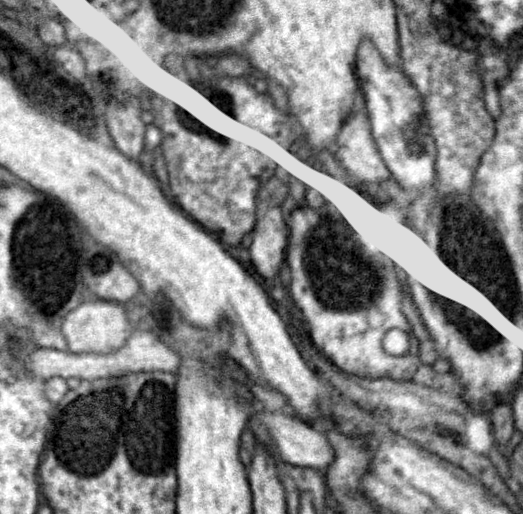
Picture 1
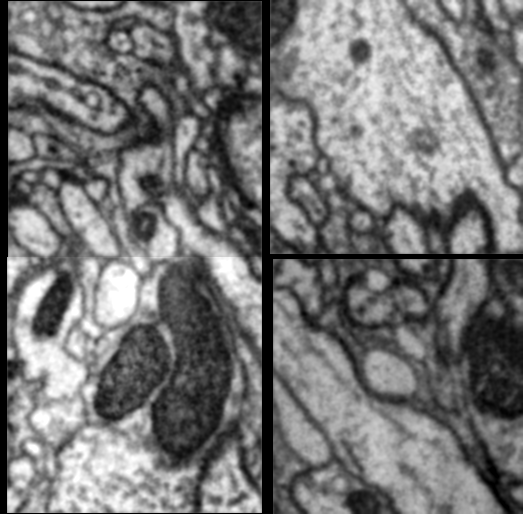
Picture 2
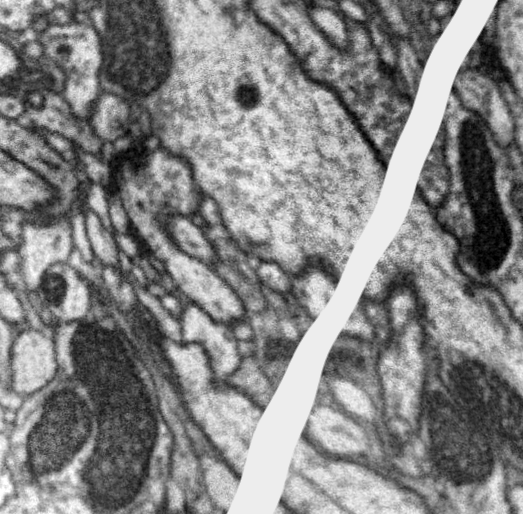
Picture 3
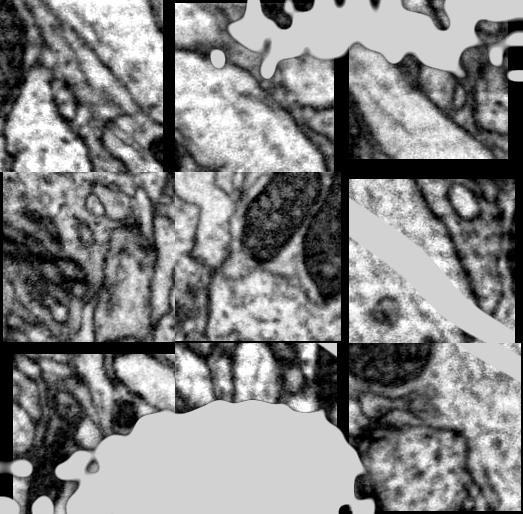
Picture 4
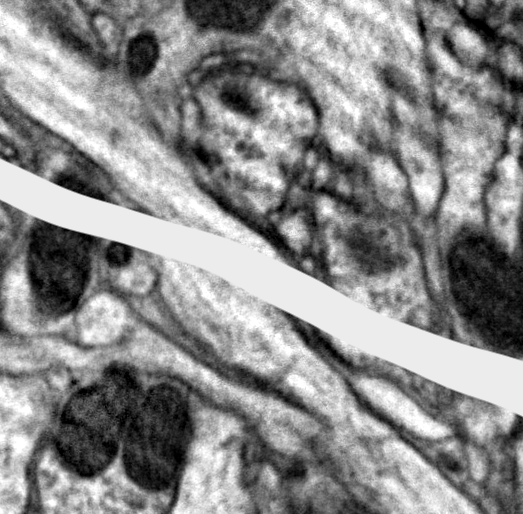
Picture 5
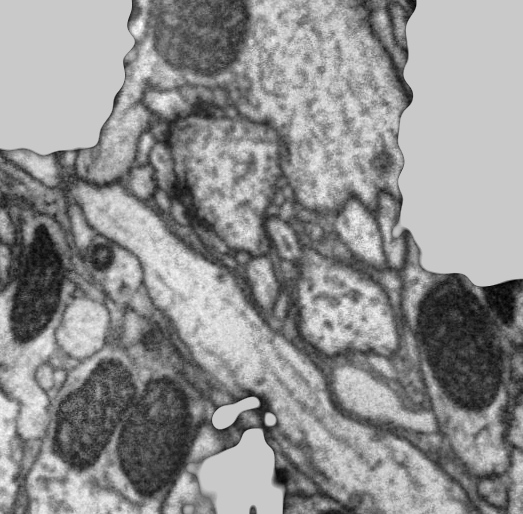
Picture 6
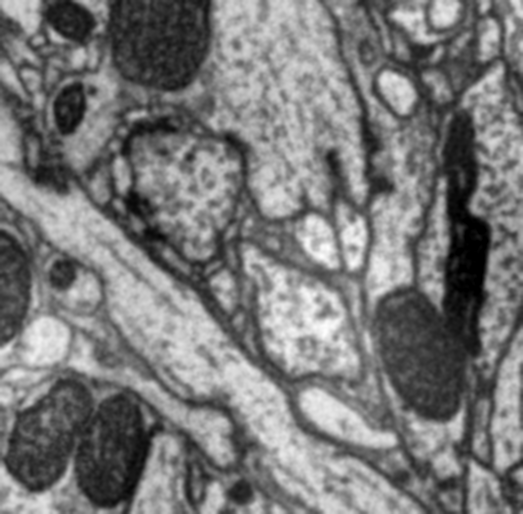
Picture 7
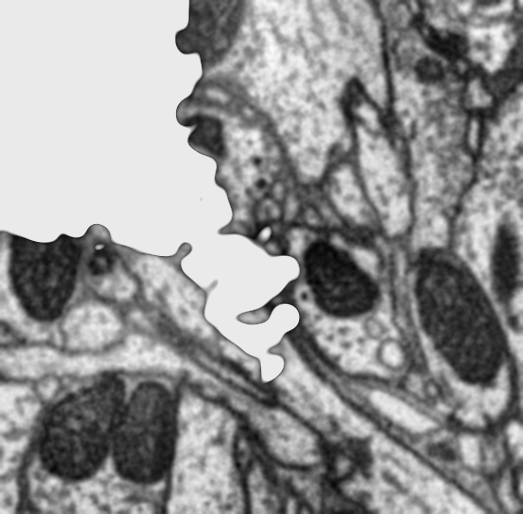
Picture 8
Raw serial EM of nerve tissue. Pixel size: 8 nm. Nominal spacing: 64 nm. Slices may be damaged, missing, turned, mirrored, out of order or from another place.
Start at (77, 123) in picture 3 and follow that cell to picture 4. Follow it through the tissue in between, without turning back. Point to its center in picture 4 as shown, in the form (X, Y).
(117, 206)

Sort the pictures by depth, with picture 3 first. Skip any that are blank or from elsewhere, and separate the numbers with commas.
3, 2, 4, 6, 7, 5, 8, 1

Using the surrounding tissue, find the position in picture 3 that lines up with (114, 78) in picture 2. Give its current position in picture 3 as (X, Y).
(6, 143)

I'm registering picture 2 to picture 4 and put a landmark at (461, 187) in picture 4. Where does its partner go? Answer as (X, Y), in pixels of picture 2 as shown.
(484, 45)

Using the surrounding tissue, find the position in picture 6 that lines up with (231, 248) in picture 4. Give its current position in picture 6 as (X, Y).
(50, 445)

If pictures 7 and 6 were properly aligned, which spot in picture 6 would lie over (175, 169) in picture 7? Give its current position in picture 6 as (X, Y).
(213, 153)

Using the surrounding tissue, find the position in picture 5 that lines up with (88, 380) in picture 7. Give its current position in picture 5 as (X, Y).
(140, 365)

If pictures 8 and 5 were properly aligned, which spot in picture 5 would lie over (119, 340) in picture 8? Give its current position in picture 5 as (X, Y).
(132, 337)

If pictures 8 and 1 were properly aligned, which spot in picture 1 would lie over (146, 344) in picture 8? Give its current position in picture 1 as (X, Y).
(150, 341)

